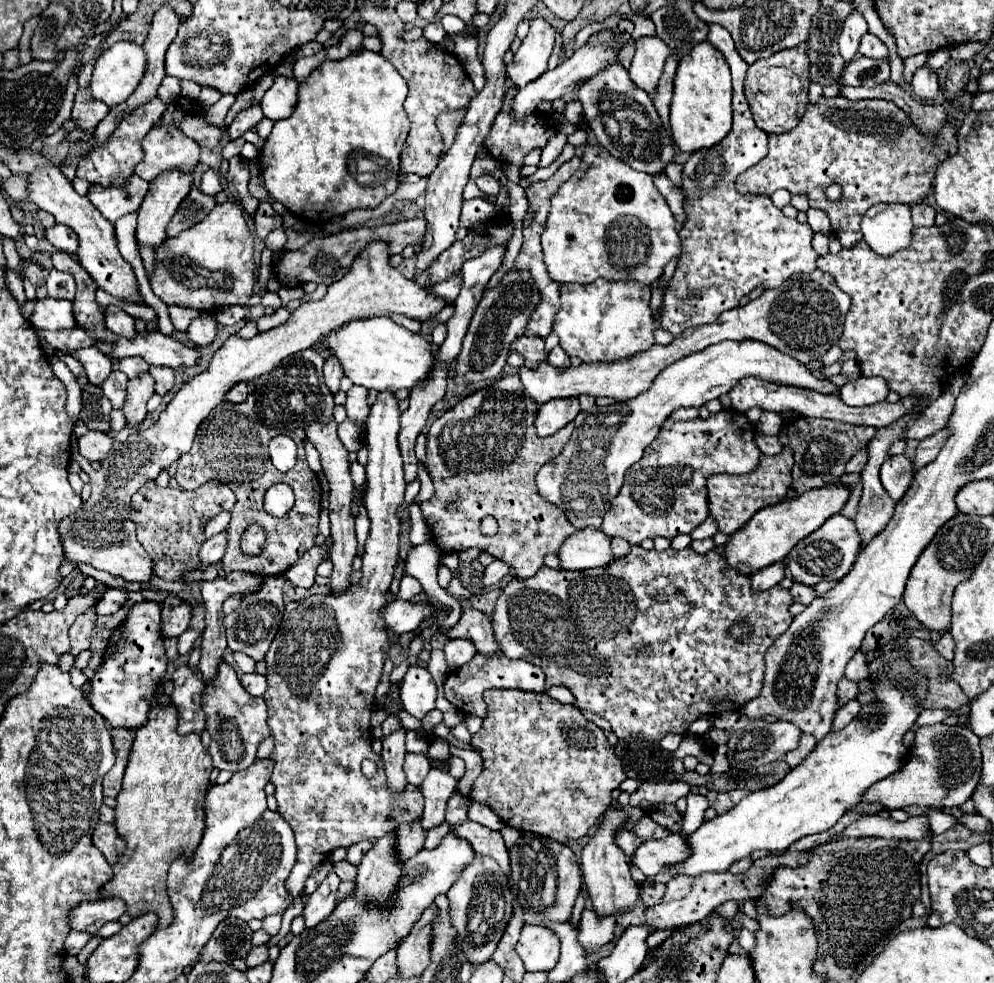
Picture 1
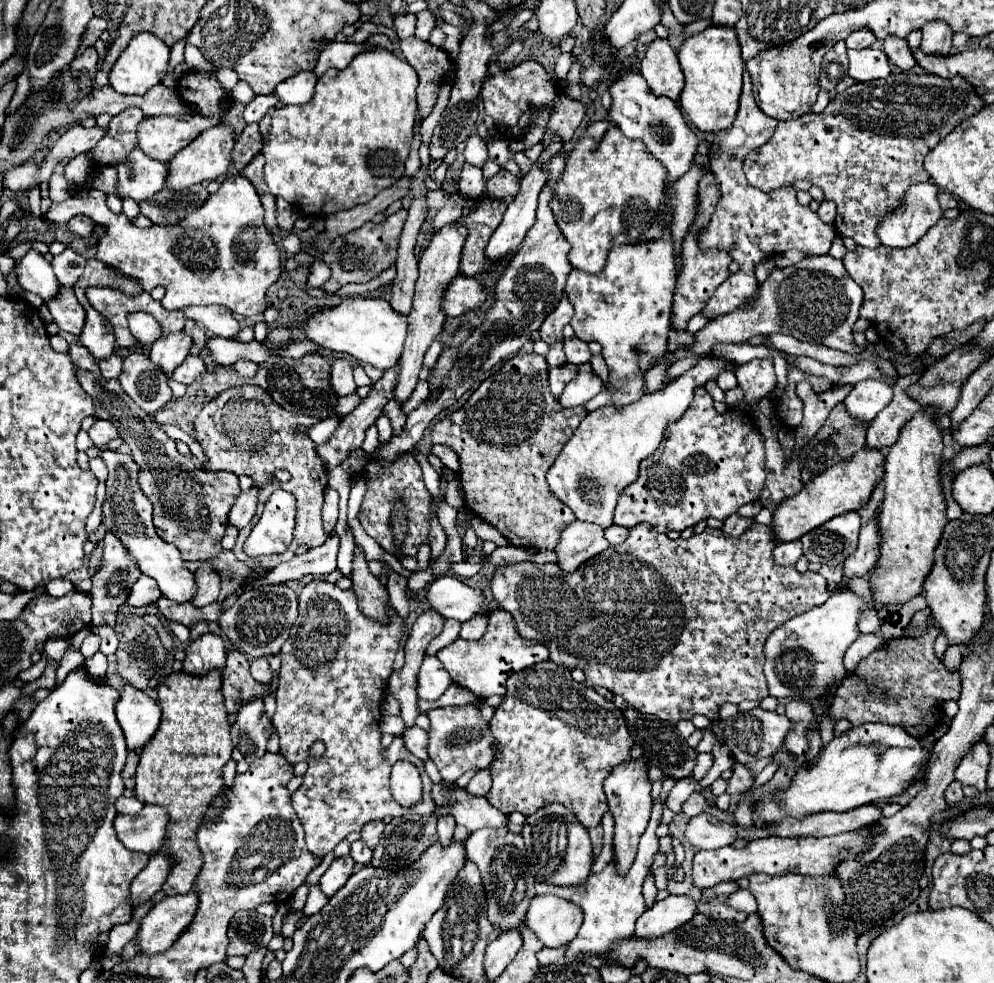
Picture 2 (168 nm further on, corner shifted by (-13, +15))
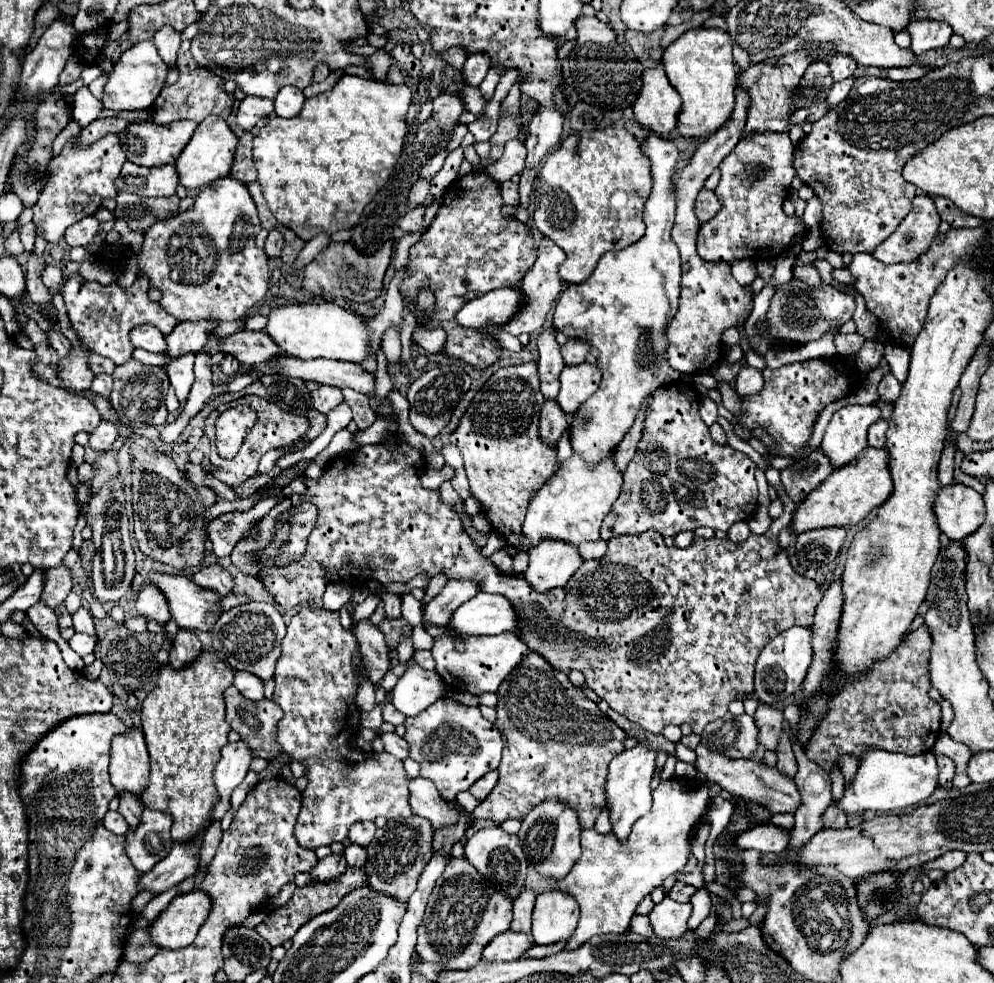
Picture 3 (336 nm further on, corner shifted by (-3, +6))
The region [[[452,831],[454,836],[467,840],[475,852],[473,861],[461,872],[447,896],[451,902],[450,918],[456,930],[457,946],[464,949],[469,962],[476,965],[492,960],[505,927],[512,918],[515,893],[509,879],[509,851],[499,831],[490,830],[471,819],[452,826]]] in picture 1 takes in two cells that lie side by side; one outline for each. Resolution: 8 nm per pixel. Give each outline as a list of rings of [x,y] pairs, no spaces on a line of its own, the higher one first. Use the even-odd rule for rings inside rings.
[[[471,819],[452,826],[452,831],[454,836],[467,840],[476,854],[491,856],[491,859],[495,859],[499,864],[500,871],[510,877],[509,851],[499,831],[490,830]]]
[[[475,853],[447,896],[451,902],[450,918],[456,930],[457,946],[465,950],[469,962],[474,965],[492,960],[514,910],[515,893],[509,877],[500,871],[499,864],[491,856]]]

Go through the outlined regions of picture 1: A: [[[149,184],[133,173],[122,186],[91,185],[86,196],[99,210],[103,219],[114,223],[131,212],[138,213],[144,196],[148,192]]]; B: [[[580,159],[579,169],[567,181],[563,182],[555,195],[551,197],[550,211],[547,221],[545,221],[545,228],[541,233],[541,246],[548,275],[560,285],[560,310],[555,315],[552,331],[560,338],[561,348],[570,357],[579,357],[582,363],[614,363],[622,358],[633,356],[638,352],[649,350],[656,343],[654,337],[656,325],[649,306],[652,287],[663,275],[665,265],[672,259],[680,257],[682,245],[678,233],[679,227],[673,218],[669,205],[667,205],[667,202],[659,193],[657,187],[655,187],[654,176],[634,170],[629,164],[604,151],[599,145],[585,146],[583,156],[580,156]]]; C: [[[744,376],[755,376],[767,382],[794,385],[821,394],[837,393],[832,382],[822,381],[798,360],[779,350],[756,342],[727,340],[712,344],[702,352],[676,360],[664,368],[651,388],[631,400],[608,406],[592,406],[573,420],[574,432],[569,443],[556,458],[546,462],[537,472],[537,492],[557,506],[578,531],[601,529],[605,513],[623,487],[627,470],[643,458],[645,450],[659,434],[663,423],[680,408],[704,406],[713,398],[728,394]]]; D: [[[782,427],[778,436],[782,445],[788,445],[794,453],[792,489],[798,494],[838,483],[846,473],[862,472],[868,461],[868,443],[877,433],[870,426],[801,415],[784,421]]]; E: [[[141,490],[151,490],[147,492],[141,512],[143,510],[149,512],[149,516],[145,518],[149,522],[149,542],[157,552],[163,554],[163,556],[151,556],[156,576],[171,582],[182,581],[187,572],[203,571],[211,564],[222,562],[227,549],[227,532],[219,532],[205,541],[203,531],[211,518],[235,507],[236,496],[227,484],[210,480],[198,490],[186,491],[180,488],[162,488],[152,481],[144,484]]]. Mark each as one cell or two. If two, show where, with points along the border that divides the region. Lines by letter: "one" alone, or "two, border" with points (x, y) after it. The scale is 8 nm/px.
A: one
B: two, border (560, 285), (565, 282), (585, 284), (603, 277), (614, 280), (632, 279), (652, 286)
C: one
D: two, border (867, 445), (861, 447), (846, 462), (846, 472)
E: two, border (205, 542), (198, 551), (199, 563), (204, 568)

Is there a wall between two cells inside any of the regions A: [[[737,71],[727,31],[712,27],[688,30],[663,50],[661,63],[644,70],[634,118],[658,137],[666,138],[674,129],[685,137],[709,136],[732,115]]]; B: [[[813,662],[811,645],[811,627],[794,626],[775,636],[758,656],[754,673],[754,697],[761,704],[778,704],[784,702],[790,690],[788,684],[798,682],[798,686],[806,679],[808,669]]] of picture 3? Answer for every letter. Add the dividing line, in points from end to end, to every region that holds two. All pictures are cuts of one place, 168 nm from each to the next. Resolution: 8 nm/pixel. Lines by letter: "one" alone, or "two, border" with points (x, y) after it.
A: two, border (661, 63), (660, 65), (669, 83), (681, 98), (681, 106), (675, 128)
B: one

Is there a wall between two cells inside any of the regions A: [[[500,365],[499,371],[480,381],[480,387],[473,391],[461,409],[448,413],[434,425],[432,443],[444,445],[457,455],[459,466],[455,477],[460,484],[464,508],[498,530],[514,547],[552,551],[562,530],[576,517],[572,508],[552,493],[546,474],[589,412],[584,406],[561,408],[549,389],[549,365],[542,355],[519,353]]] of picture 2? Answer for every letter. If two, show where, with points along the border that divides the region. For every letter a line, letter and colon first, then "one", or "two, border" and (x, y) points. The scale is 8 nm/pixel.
A: one

